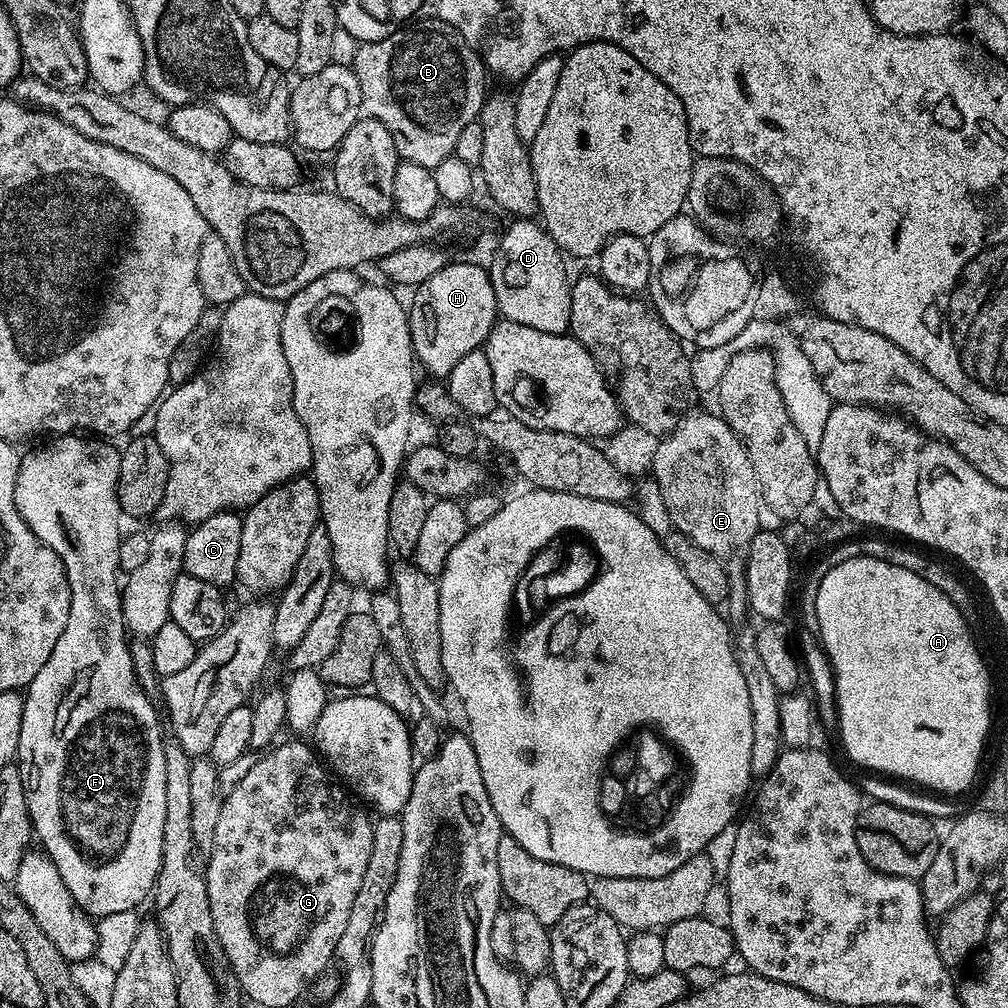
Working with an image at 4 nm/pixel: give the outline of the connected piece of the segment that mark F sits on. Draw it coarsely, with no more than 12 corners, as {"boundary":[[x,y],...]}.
{"boundary":[[60,434],[18,514],[70,582],[23,693],[35,839],[93,918],[153,895],[165,733],[132,669],[119,447]]}

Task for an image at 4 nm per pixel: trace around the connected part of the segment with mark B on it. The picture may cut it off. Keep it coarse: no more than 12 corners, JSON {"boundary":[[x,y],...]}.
{"boundary":[[441,20],[361,43],[363,111],[434,169],[486,99]]}

